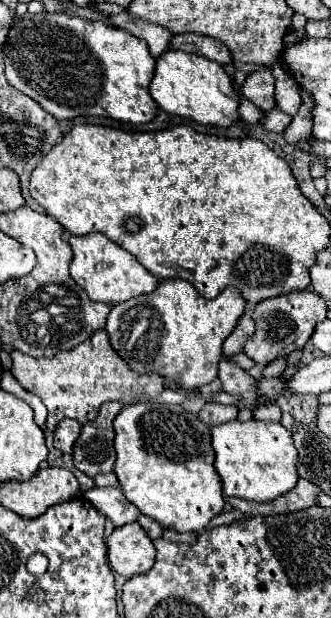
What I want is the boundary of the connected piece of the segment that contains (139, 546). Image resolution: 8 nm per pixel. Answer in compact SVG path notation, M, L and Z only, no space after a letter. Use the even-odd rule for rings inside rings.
M137 521L117 527L107 539L107 549L113 571L125 579L147 573L155 563L155 547Z

